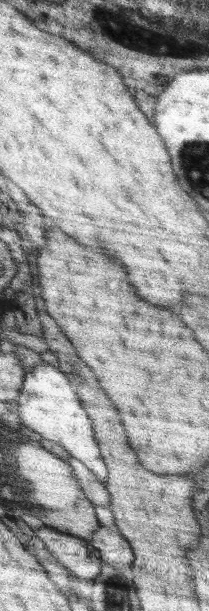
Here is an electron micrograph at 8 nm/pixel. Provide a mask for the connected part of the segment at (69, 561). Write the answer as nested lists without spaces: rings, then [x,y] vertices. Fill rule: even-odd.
[[[40,527],[39,530],[35,530],[35,535],[39,536],[47,550],[75,576],[85,578],[85,580],[91,580],[91,578],[99,576],[103,565],[100,552],[84,538],[79,538],[51,527]]]

